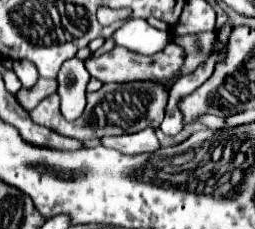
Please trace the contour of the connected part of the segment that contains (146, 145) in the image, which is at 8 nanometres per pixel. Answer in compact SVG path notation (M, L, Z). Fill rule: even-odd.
M144 129L140 133L134 135L120 135L120 137L102 137L100 139L102 145L106 147L114 147L116 151L122 151L126 155L136 155L142 151L154 151L160 147L154 129Z

